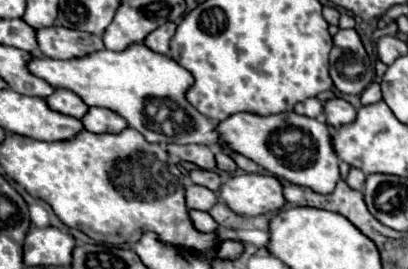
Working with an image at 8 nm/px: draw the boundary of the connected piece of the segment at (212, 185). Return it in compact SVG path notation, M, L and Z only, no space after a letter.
M200 168L190 170L188 178L190 178L194 184L206 186L206 188L212 190L212 192L218 192L218 190L220 190L220 184L222 184L220 176L218 176L216 172L212 172L212 170L200 170Z

